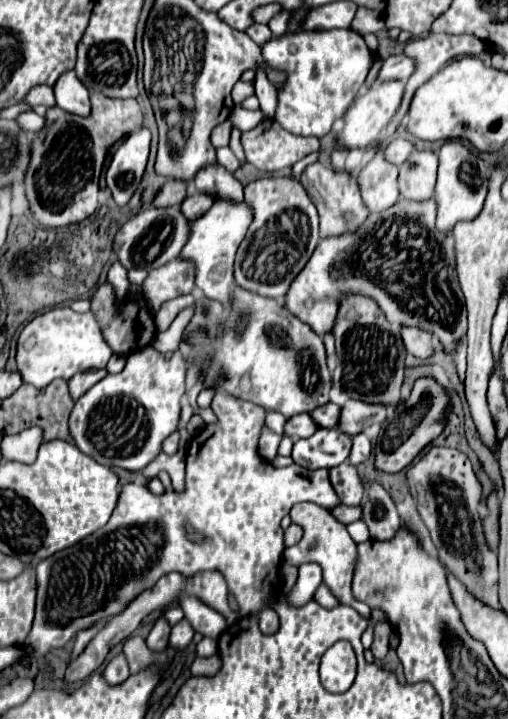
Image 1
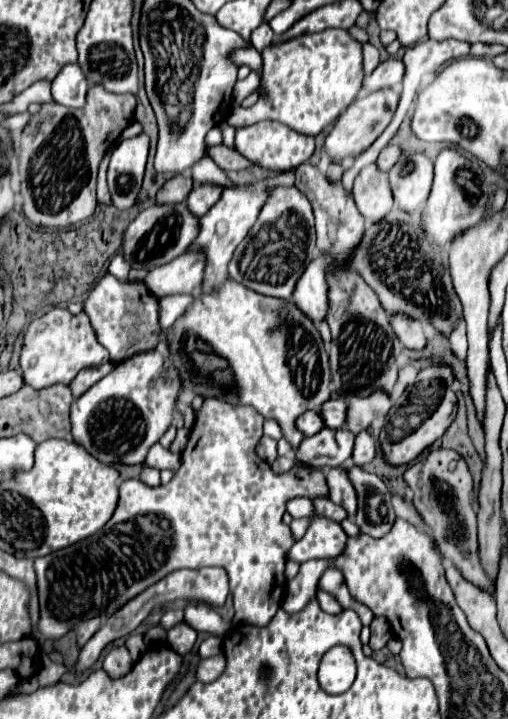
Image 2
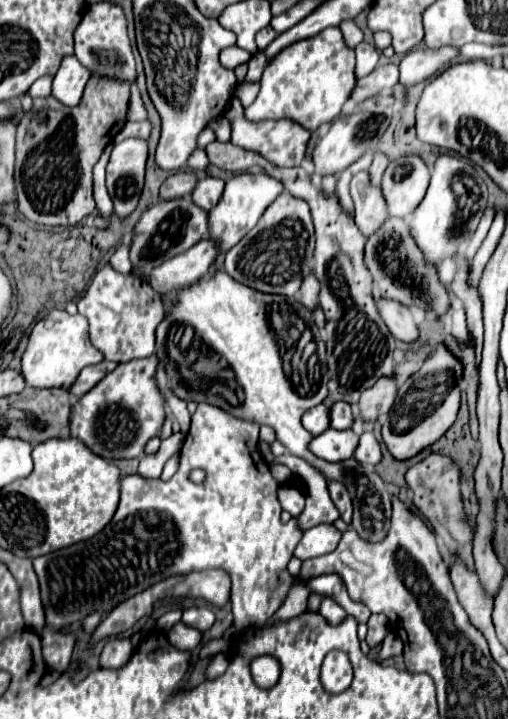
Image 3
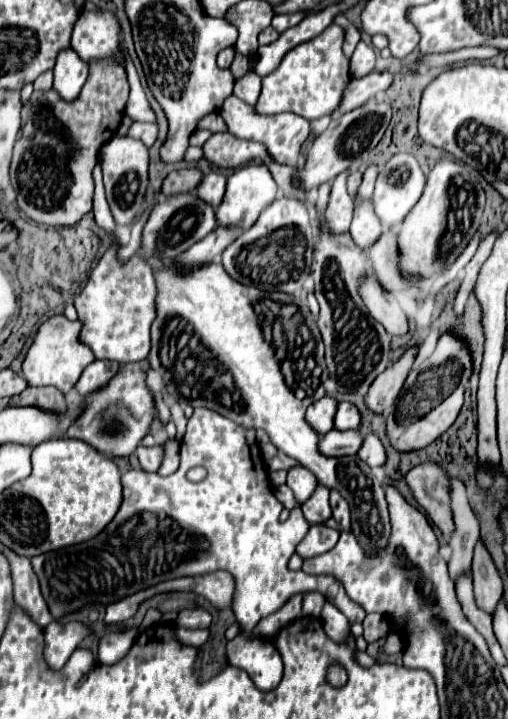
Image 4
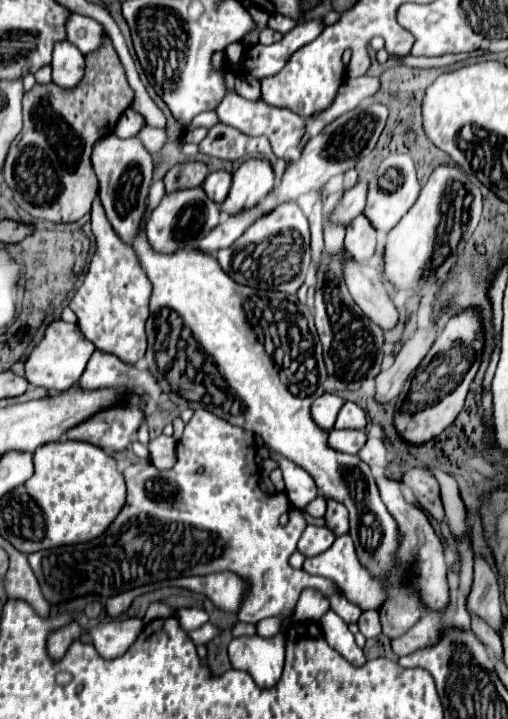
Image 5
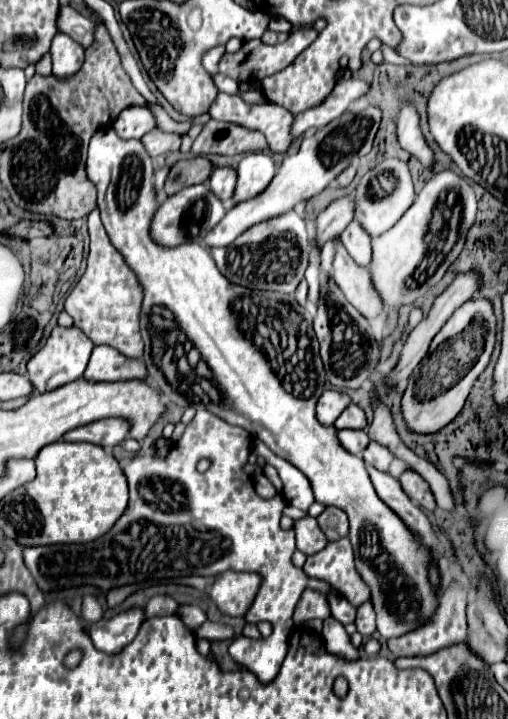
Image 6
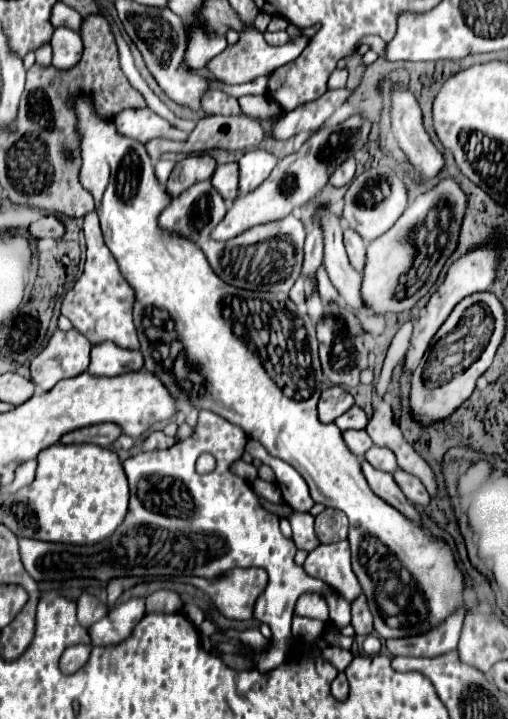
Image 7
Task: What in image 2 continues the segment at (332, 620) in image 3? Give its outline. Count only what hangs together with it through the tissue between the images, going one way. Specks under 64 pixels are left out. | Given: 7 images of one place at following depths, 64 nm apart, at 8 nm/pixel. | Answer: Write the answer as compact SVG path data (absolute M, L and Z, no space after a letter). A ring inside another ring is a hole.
M318 590L316 599L318 600L321 609L324 610L326 614L340 614L340 612L342 612L342 610L340 610L340 604L336 602L336 598L327 592Z

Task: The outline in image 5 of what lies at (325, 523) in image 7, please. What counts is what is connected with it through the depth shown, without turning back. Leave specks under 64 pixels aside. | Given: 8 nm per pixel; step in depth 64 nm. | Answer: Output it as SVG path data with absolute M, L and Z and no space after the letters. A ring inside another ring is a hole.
M328 500L328 510L324 514L326 528L334 532L334 536L348 534L348 510L334 500Z

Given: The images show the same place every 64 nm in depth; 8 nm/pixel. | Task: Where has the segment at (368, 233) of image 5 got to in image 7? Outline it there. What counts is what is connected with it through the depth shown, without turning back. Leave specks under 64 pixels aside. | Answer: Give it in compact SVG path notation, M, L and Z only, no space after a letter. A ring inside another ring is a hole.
M344 230L344 246L348 252L348 260L354 266L354 270L362 270L364 268L364 260L366 260L366 242L360 240L360 236L356 236L356 232L352 230Z

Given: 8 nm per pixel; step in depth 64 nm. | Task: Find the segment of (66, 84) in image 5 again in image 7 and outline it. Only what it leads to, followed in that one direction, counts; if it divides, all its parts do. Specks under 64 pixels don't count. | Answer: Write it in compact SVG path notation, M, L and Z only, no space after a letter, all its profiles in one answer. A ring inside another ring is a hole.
M66 26L54 28L50 44L54 50L52 66L56 68L72 68L82 56L82 40L78 32L72 28L66 28Z

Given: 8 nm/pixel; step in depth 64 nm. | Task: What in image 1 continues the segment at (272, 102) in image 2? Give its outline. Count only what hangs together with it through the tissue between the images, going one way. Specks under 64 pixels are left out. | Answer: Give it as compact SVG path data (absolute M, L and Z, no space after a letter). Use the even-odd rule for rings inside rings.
M312 30L298 31L296 33L287 32L280 38L272 38L268 44L262 46L262 56L268 68L284 72L284 82L278 88L278 106L274 112L274 120L282 124L292 134L298 136L324 136L330 132L332 122L336 118L342 118L344 112L350 108L354 98L358 96L368 70L360 68L338 68L340 56L338 56L338 30ZM234 108L232 116L228 118L232 122L232 126L236 126L238 130L248 130L254 128L256 124L260 124L264 120L264 112L260 108L256 110L244 110L244 108Z

